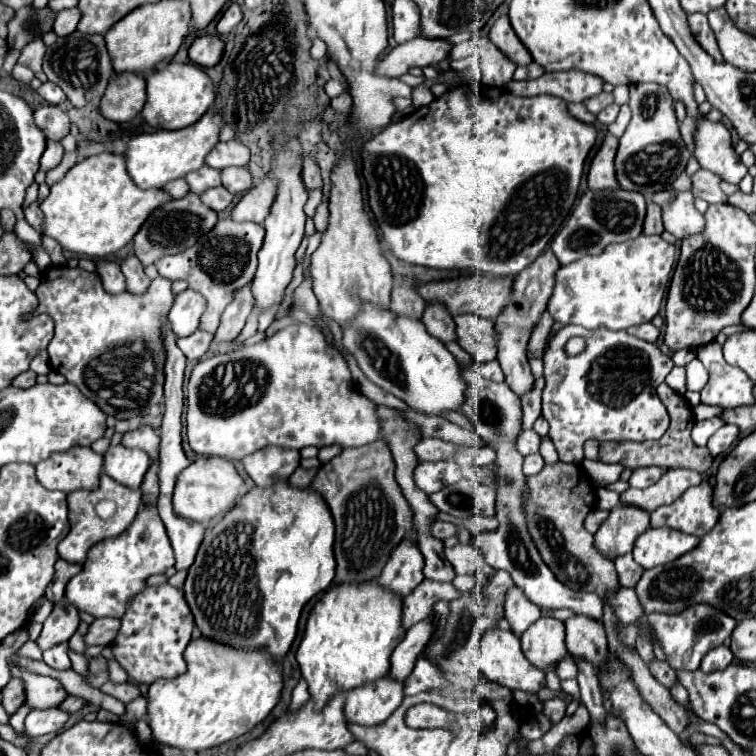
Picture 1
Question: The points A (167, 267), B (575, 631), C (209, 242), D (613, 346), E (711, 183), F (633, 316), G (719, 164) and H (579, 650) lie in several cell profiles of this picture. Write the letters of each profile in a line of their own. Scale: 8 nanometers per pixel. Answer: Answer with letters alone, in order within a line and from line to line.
A C
B H
D
E
F
G

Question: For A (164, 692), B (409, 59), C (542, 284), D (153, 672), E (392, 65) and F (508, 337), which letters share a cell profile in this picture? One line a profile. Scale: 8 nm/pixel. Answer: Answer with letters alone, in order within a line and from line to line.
A
B E
C F
D

